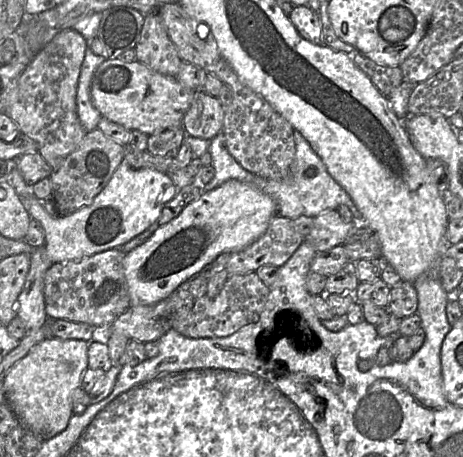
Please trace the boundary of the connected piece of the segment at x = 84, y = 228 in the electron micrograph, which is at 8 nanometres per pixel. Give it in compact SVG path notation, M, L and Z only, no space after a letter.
M123 160L92 204L69 216L51 216L34 195L21 198L30 218L43 226L47 255L57 263L122 246L155 223L164 205L177 192L178 188L166 174L151 168L134 169Z

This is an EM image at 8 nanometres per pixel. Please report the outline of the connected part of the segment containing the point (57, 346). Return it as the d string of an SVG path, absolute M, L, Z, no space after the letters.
M47 338L35 345L3 378L4 393L22 426L42 440L63 431L73 415L71 395L88 368L89 342Z

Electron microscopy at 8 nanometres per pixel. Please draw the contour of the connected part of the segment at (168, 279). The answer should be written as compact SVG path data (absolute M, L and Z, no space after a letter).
M231 179L204 192L143 244L126 253L122 265L130 306L152 305L169 298L179 285L200 274L221 253L241 250L256 241L275 215L272 198L252 184Z

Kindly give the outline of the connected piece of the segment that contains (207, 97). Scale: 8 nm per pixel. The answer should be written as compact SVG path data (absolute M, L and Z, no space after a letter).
M197 89L184 115L183 128L186 135L211 141L223 131L224 115L225 109L218 98Z

